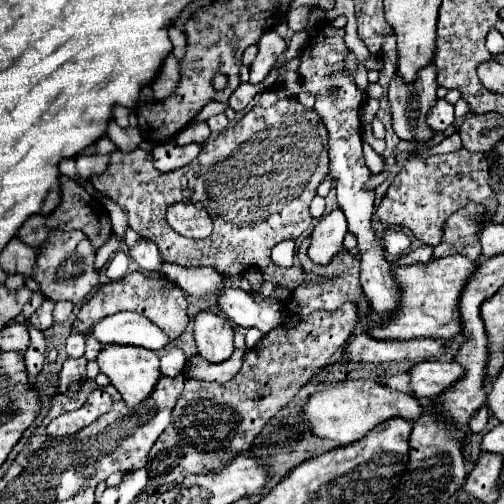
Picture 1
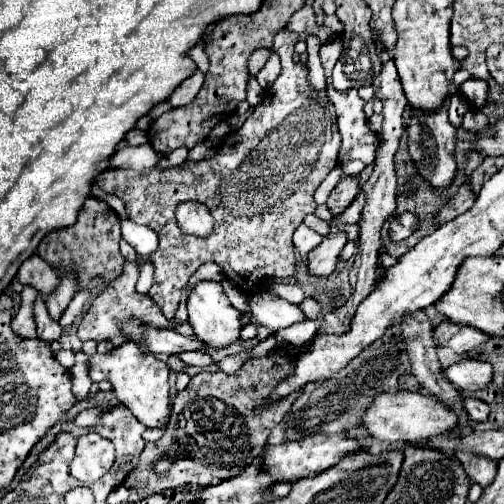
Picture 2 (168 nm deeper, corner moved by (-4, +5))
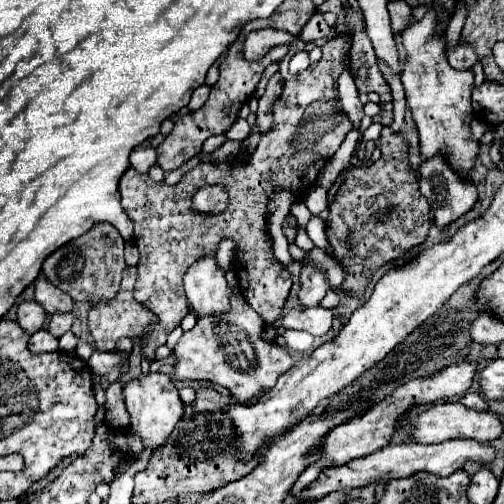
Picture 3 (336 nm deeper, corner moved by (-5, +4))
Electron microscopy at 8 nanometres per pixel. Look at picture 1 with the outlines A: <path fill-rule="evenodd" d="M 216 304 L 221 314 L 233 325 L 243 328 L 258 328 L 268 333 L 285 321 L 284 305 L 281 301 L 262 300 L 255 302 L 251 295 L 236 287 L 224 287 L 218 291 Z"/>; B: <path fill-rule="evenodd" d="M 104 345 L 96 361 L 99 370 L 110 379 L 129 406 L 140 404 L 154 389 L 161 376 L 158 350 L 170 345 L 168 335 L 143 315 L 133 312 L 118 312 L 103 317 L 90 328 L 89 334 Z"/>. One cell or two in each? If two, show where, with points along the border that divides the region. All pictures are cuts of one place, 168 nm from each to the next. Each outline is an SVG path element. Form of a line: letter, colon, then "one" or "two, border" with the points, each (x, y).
A: one
B: two, border (104, 345), (106, 343), (132, 344), (156, 351)

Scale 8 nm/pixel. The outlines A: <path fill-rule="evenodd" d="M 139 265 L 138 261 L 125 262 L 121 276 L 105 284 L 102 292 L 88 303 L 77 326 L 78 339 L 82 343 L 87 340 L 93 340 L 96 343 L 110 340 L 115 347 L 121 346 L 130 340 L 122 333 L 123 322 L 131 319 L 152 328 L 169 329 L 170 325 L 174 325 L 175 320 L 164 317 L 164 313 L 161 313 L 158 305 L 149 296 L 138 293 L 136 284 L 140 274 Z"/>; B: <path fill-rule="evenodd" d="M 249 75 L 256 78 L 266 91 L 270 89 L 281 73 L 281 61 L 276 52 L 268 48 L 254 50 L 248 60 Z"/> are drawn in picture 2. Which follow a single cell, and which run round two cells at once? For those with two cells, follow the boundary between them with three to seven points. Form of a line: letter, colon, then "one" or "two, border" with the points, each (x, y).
A: one
B: two, border (271, 50), (269, 58), (257, 73), (257, 77)

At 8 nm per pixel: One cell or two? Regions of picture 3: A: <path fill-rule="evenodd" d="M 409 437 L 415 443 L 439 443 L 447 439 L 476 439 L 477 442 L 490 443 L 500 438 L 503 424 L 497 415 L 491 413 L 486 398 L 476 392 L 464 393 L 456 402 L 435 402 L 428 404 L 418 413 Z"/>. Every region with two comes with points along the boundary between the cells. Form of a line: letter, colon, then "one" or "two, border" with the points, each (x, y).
A: two, border (458, 401), (474, 410), (489, 410)

